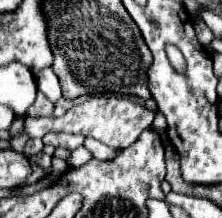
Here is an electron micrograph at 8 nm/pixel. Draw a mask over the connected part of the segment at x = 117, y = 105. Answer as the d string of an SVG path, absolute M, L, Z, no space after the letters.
M92 97L82 105L76 105L72 109L68 109L63 116L55 117L29 117L25 118L24 127L30 139L24 147L24 155L30 157L32 153L38 153L42 149L42 138L49 132L65 132L65 133L78 133L84 137L94 137L98 141L102 141L108 147L114 149L124 149L128 145L132 145L138 135L152 125L154 121L154 111L146 109L144 105L128 99L128 97Z

